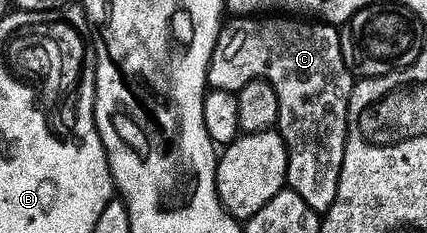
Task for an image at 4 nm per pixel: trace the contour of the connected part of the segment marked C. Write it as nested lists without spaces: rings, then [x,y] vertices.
[[[239,17],[224,26],[210,61],[208,86],[212,90],[238,94],[253,80],[263,79],[273,85],[280,106],[277,130],[286,143],[289,155],[288,188],[297,192],[311,209],[324,215],[337,197],[347,144],[349,101],[357,81],[345,65],[340,30],[336,26],[321,21],[313,21],[315,23],[309,25],[275,18],[279,17]]]

